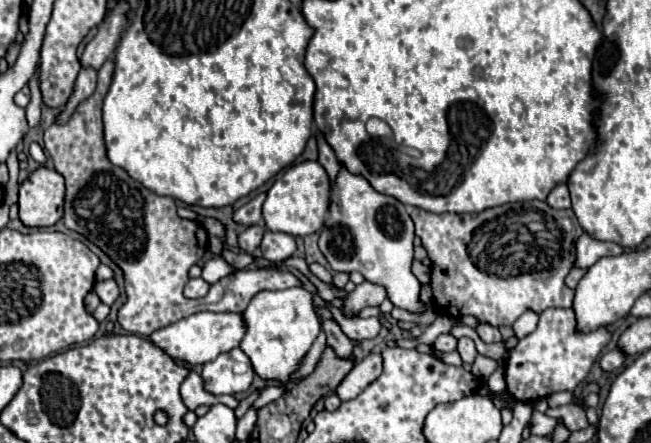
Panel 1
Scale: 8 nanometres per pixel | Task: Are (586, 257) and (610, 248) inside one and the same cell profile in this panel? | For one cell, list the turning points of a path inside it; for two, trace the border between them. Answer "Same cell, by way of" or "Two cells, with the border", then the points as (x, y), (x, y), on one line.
Same cell, by way of (596, 249)

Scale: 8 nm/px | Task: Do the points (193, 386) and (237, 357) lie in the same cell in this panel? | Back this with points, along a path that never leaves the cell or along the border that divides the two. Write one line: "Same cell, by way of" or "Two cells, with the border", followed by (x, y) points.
Two cells, with the border (201, 375), (203, 377), (204, 387), (207, 392), (210, 392), (215, 396), (233, 395), (239, 397)

